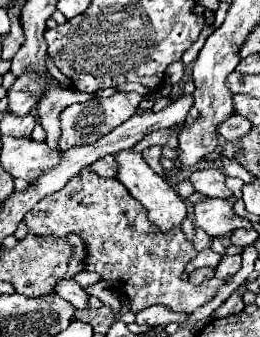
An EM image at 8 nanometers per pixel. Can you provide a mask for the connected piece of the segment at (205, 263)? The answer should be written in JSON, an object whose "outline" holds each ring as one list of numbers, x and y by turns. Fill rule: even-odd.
{"outline":[[203,249,201,253,197,253,195,259,191,259,187,265,185,265,185,273,191,273,199,267,217,267,217,263,221,261,221,255,211,251,211,249]]}

